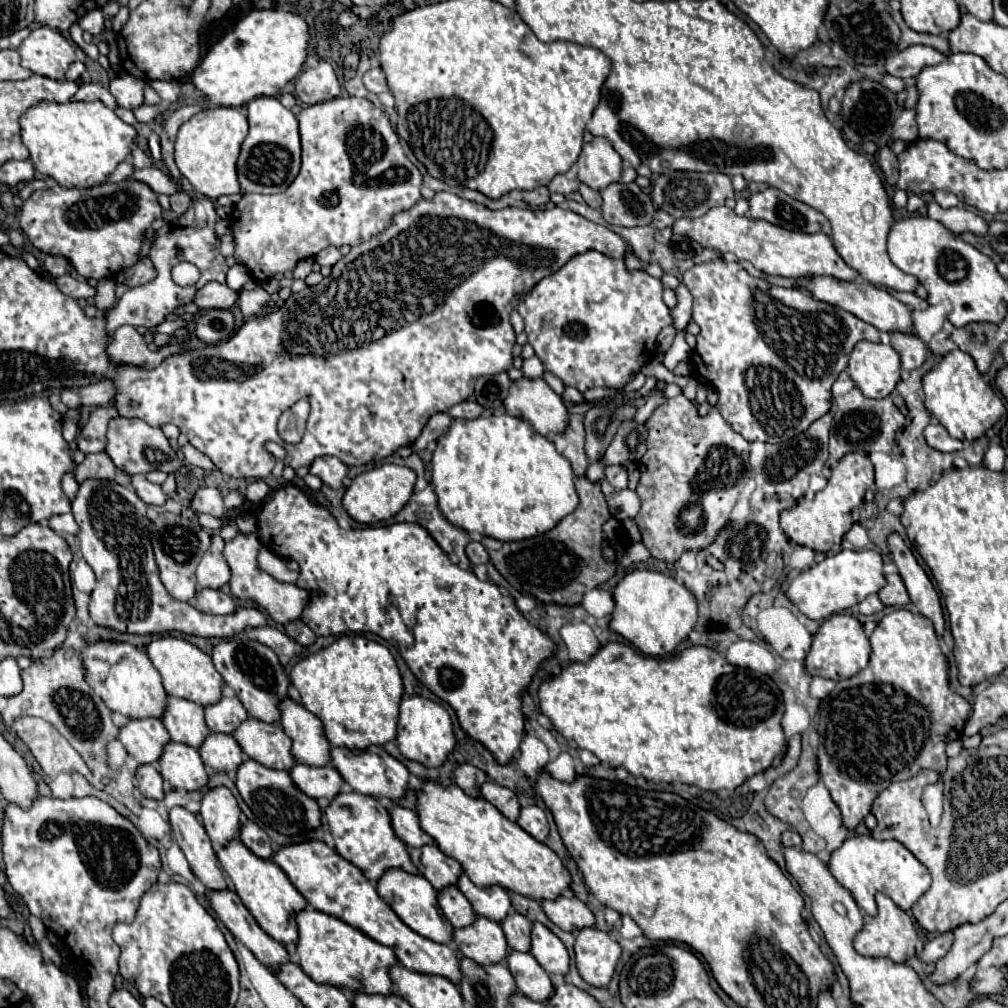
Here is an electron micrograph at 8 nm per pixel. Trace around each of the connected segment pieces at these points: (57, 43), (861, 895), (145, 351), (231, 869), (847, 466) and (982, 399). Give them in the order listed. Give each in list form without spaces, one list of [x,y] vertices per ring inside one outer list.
[[[39,25],[19,45],[21,65],[37,75],[65,79],[69,65],[75,61],[75,47],[57,31]]]
[[[853,835],[845,839],[843,845],[831,855],[829,871],[853,895],[857,905],[869,917],[877,913],[877,893],[889,895],[897,907],[901,907],[903,911],[911,911],[913,903],[931,885],[931,875],[927,867],[911,851],[907,851],[899,841],[877,841],[871,835]]]
[[[123,325],[115,331],[113,343],[109,345],[107,353],[117,363],[131,363],[131,365],[141,365],[151,369],[151,367],[157,367],[169,355],[178,353],[181,348],[182,344],[170,342],[157,351],[151,351],[145,337],[139,335],[135,327]]]
[[[231,839],[227,845],[219,847],[215,855],[221,863],[221,869],[225,869],[225,873],[229,875],[233,889],[241,897],[243,905],[251,911],[255,921],[261,925],[261,929],[279,943],[297,943],[297,929],[289,927],[289,923],[297,911],[307,907],[307,901],[291,885],[283,869],[271,859],[261,859],[255,853],[251,853],[239,839]]]
[[[847,453],[845,457],[841,457],[841,461],[837,463],[837,467],[833,469],[831,477],[829,477],[829,483],[823,491],[815,493],[813,499],[799,499],[791,509],[785,509],[781,513],[781,529],[787,533],[787,537],[799,545],[805,545],[805,547],[811,547],[813,551],[831,551],[833,545],[839,545],[843,535],[851,529],[851,526],[857,521],[857,509],[859,505],[863,503],[863,497],[865,497],[865,491],[873,485],[873,465],[869,461],[869,457],[865,453]]]
[[[959,349],[947,353],[939,365],[923,375],[923,391],[927,411],[949,431],[951,437],[961,441],[979,439],[991,425],[997,423],[997,419],[1005,411],[1003,401],[977,371],[973,357]]]

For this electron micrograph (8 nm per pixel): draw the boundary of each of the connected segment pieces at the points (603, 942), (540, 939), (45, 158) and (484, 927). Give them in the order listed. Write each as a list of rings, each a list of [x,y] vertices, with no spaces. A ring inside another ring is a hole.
[[[585,927],[575,933],[575,963],[579,975],[595,987],[607,987],[615,973],[621,945],[605,931]]]
[[[533,923],[529,953],[539,961],[539,965],[547,973],[565,975],[569,971],[569,953],[563,941],[555,933],[551,933],[543,923]]]
[[[39,101],[21,119],[21,139],[31,153],[33,167],[55,179],[61,187],[93,187],[107,179],[125,161],[137,131],[123,123],[113,109],[101,101]]]
[[[477,915],[471,925],[455,929],[453,941],[457,943],[461,955],[473,959],[479,965],[499,963],[509,951],[501,925],[481,915]]]

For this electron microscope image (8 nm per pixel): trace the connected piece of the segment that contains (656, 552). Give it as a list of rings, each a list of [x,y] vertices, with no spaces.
[[[677,395],[659,405],[647,419],[645,427],[649,431],[647,453],[639,461],[641,479],[637,485],[637,495],[641,499],[641,509],[635,517],[635,523],[651,557],[673,563],[685,551],[707,549],[715,541],[719,531],[727,525],[729,513],[735,507],[749,477],[749,441],[735,433],[715,407],[705,417],[701,417],[695,403],[685,395]]]

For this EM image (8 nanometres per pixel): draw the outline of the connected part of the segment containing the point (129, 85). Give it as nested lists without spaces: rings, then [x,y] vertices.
[[[133,75],[117,77],[111,81],[109,87],[113,97],[117,99],[117,105],[123,109],[137,109],[139,105],[143,105],[143,89],[145,89],[145,81]]]

